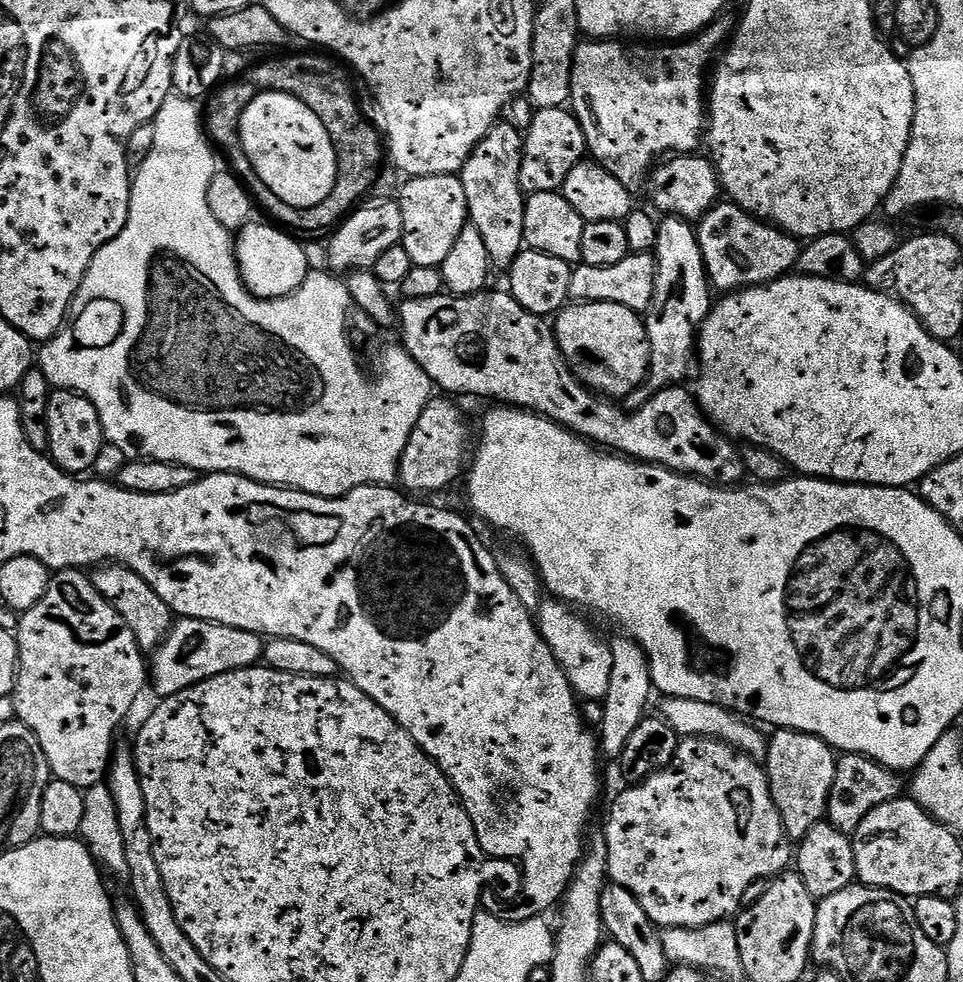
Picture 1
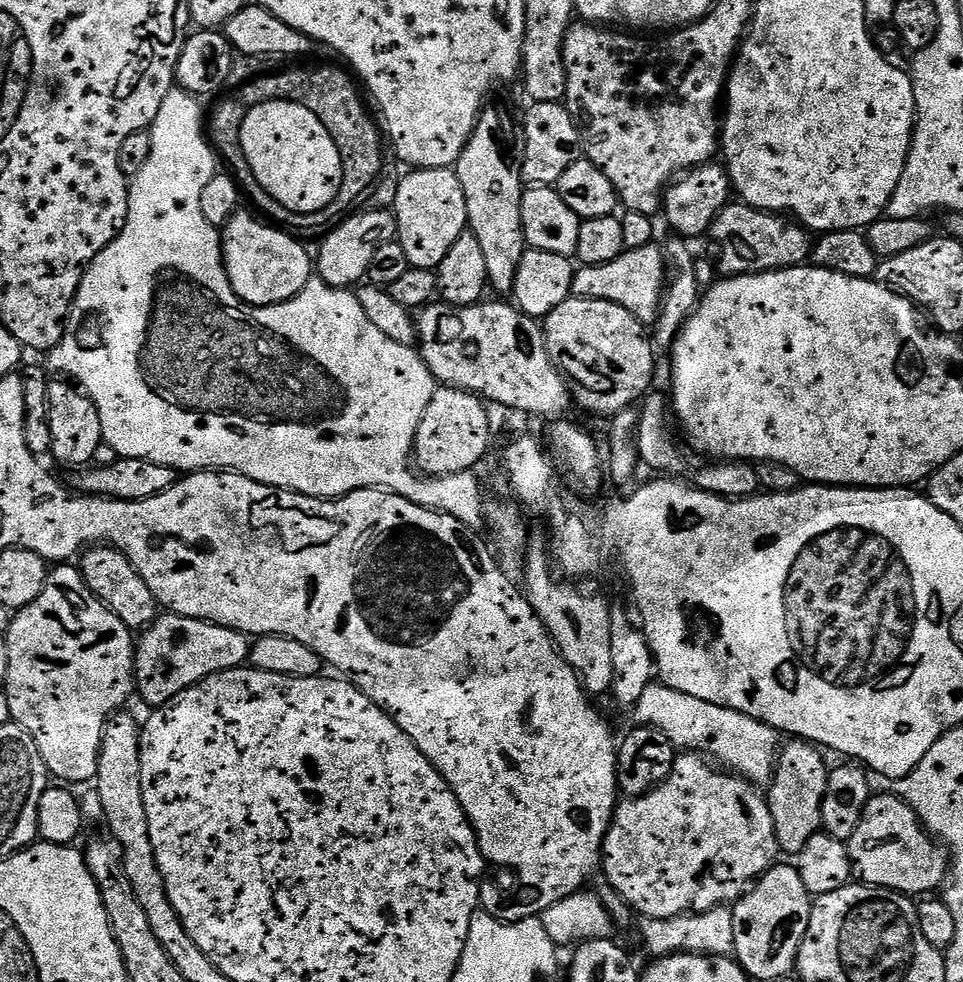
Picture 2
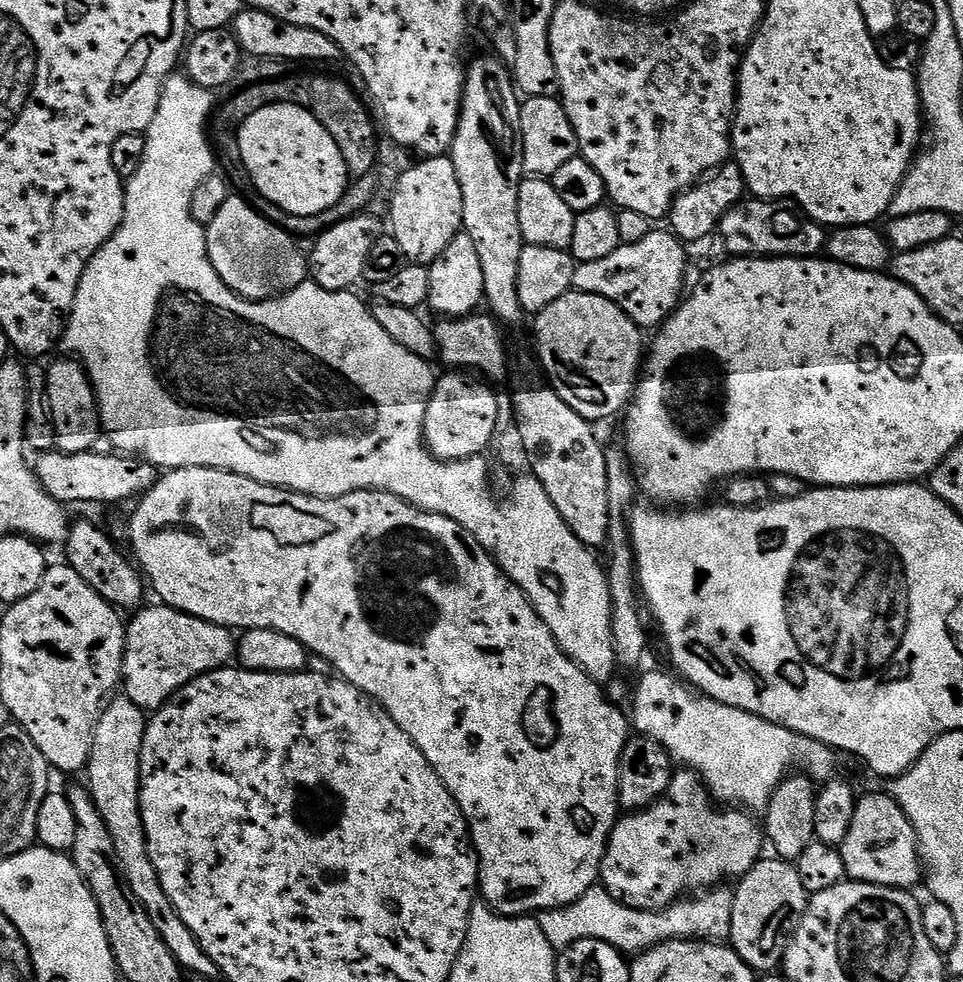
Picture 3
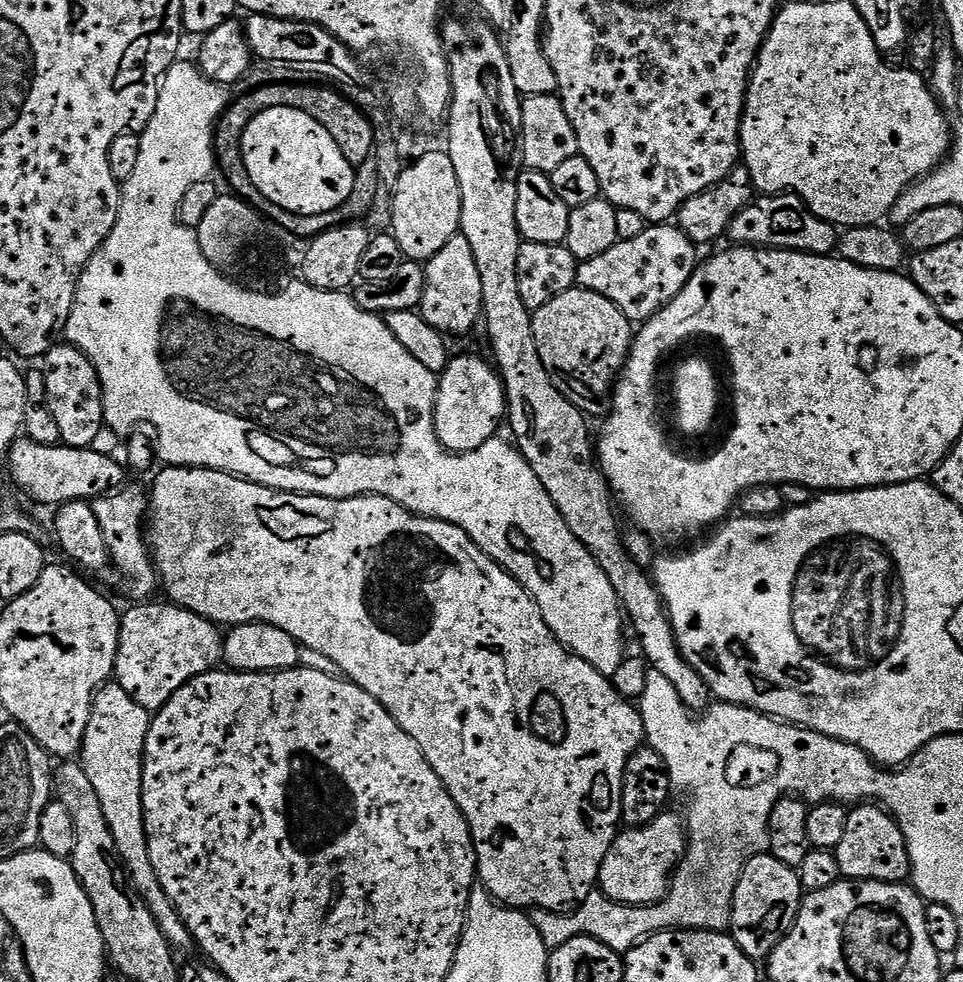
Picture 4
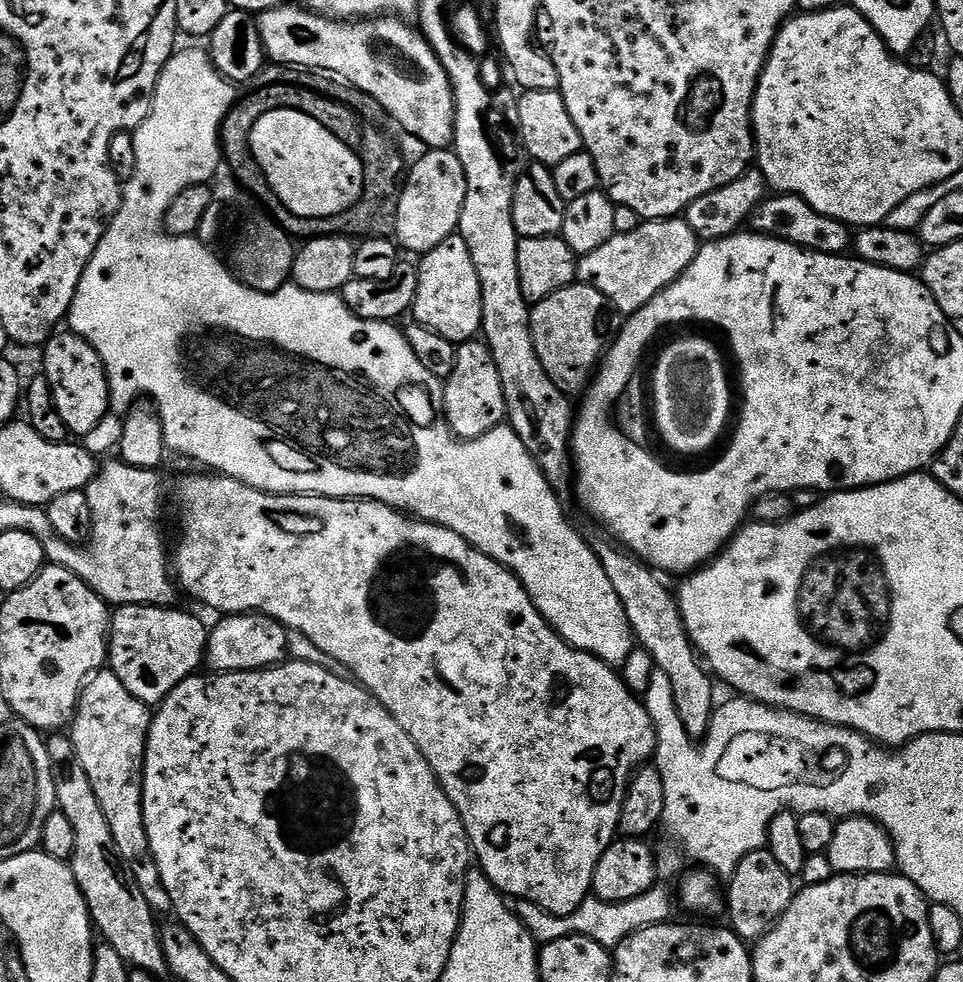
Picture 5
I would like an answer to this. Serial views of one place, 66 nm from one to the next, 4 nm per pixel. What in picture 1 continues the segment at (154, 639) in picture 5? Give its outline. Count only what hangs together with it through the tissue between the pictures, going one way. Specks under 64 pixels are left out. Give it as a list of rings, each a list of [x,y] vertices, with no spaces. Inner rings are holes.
[[[180,618],[172,625],[168,637],[150,656],[150,688],[157,692],[157,697],[167,698],[186,690],[190,686],[214,678],[218,674],[233,672],[239,668],[254,668],[261,663],[265,641],[255,632],[238,630],[221,624],[211,624],[205,620]]]

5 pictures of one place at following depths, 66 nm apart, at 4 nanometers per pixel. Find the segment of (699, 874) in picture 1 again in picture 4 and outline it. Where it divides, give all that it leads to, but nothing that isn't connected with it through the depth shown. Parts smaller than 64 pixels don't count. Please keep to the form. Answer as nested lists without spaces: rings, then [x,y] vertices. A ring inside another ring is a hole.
[[[672,810],[661,812],[658,818],[654,818],[649,824],[640,828],[625,827],[617,835],[616,840],[610,846],[606,858],[600,867],[600,879],[598,881],[599,891],[604,891],[609,901],[614,904],[657,904],[662,897],[668,893],[670,877],[674,869],[680,863],[686,851],[686,824]]]

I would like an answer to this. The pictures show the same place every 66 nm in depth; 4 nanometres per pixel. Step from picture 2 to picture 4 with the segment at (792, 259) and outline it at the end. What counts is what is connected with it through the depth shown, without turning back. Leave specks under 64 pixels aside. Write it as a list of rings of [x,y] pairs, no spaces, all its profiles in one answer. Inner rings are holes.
[[[760,194],[747,204],[730,222],[726,233],[727,239],[733,245],[747,246],[749,248],[781,248],[787,252],[805,252],[811,256],[831,256],[838,248],[838,228],[837,225],[828,220],[818,218],[808,209],[808,204],[802,197],[795,194]]]

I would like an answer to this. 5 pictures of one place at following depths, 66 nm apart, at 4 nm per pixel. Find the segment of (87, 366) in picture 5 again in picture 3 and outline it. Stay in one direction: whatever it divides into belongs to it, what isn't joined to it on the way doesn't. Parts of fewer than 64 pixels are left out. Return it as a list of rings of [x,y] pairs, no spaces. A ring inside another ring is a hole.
[[[75,358],[56,360],[47,365],[50,414],[54,418],[56,448],[67,456],[90,452],[94,442],[102,435],[100,403],[96,401],[96,388],[88,376],[88,370]]]

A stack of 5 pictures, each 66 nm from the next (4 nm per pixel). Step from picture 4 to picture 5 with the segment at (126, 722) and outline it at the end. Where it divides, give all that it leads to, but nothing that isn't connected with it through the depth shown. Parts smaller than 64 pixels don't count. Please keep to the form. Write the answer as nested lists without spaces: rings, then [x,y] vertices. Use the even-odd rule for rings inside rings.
[[[101,670],[85,683],[80,693],[80,703],[76,706],[76,717],[70,725],[72,745],[78,754],[78,762],[82,762],[82,770],[86,770],[86,778],[90,778],[90,786],[98,797],[98,806],[102,806],[102,814],[106,814],[106,822],[110,822],[110,830],[114,834],[116,853],[124,861],[132,877],[142,890],[142,898],[157,914],[172,912],[170,894],[162,882],[162,874],[158,874],[158,866],[148,850],[148,835],[144,829],[144,747],[148,745],[148,727],[152,725],[149,705],[136,700],[122,686],[122,682],[110,670]]]

